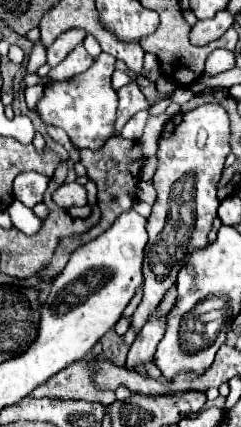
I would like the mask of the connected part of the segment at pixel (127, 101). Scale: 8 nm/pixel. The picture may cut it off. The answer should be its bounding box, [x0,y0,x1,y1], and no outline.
[114,82,148,136]

